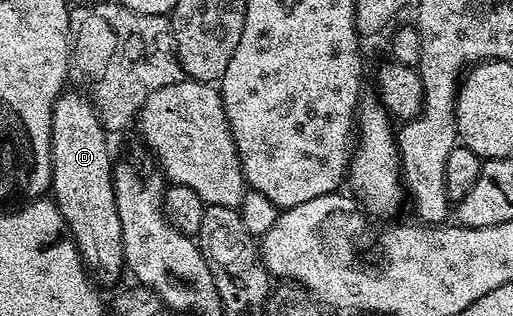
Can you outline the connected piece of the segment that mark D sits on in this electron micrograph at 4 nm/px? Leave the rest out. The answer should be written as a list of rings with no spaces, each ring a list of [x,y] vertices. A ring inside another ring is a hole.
[[[84,93],[57,95],[57,103],[51,116],[51,160],[53,161],[52,201],[57,203],[73,242],[92,277],[98,283],[113,282],[126,269],[123,256],[123,224],[119,224],[119,208],[115,204],[113,191],[113,163],[109,158],[107,131],[101,124],[101,117],[93,107],[92,101]]]

